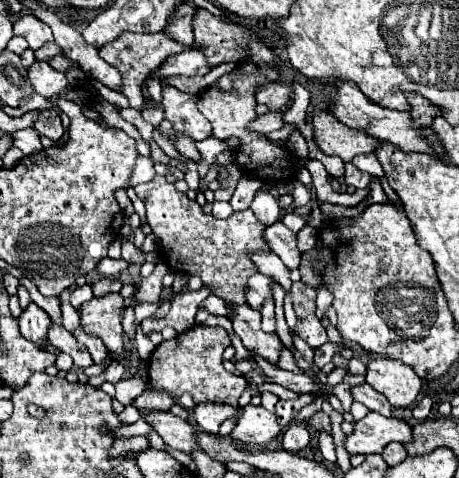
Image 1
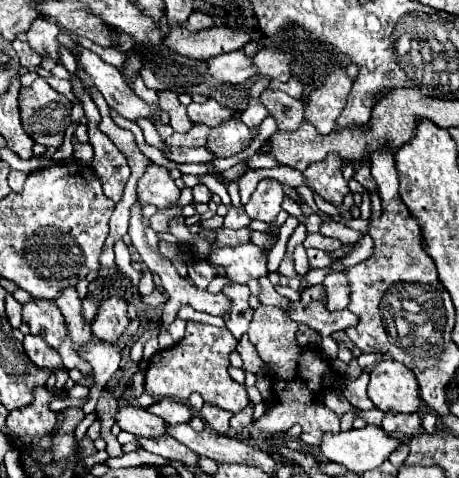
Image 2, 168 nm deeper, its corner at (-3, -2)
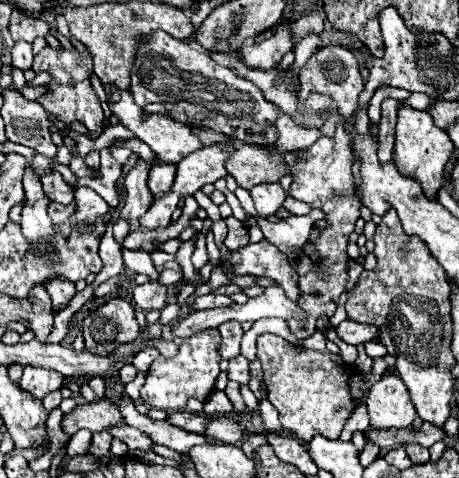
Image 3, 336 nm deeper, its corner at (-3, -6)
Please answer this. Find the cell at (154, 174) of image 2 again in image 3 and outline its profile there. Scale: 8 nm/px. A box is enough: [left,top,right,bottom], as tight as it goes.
[148,162,176,196]

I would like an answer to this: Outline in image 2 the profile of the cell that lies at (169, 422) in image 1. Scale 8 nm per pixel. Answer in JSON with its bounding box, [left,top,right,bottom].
[116,406,168,438]

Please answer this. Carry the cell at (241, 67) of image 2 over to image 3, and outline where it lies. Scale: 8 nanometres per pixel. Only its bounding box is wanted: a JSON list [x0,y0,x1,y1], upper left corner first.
[240,22,296,68]

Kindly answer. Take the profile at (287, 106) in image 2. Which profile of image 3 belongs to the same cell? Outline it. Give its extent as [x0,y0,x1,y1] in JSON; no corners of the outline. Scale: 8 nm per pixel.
[130,32,280,146]

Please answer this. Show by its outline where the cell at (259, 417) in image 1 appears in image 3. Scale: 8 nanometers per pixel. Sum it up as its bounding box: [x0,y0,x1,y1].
[256,334,390,442]

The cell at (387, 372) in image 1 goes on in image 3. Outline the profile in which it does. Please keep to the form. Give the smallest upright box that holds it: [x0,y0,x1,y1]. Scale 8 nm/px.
[366,372,418,428]

